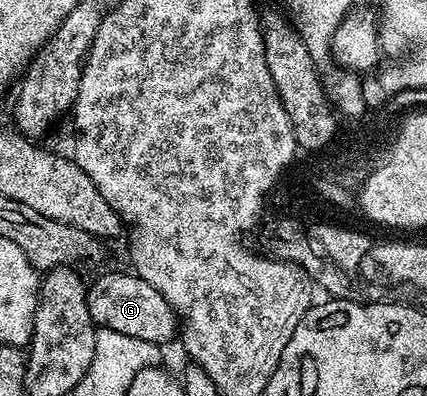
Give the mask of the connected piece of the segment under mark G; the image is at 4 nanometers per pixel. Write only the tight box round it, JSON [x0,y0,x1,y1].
[88,273,179,345]

